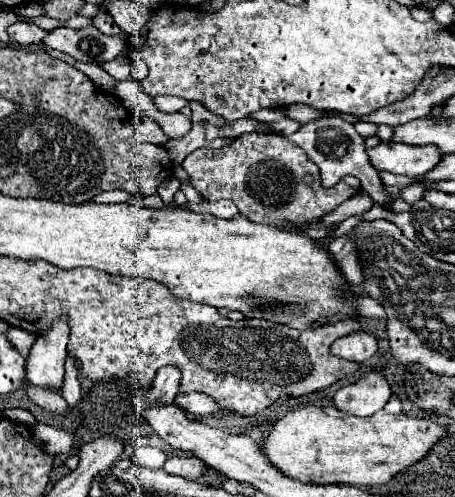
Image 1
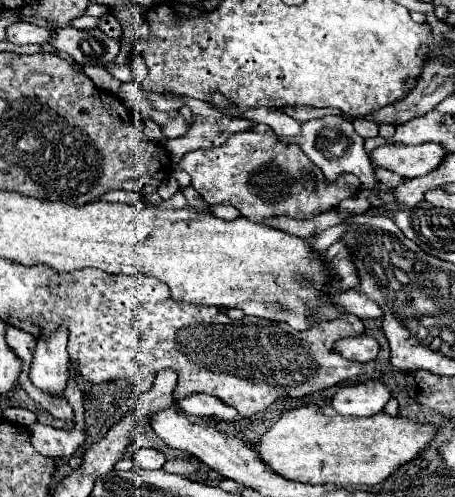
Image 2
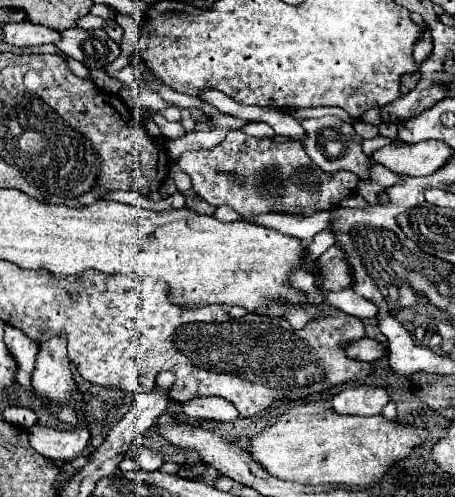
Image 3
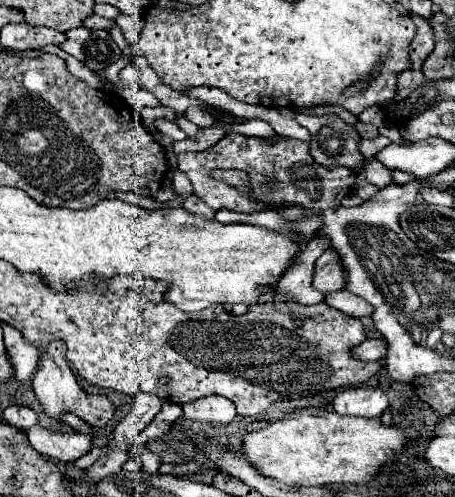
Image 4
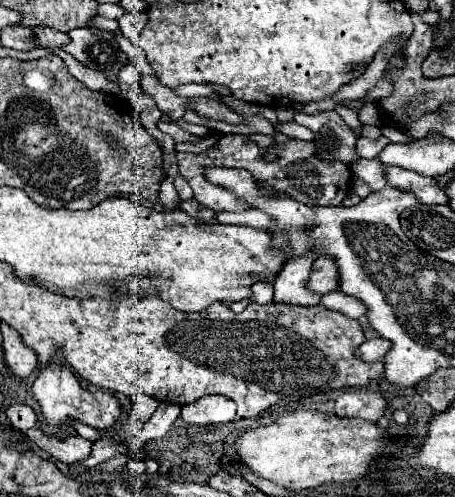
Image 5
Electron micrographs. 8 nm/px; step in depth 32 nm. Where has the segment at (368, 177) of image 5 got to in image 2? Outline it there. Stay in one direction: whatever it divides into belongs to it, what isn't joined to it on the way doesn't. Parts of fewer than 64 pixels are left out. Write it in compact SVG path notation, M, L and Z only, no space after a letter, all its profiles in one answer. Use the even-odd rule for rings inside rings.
M376 170L376 178L380 180L380 184L382 186L386 186L386 188L396 188L396 186L400 186L406 178L402 178L402 176L398 176L398 174L392 174L392 172L388 172L388 170Z

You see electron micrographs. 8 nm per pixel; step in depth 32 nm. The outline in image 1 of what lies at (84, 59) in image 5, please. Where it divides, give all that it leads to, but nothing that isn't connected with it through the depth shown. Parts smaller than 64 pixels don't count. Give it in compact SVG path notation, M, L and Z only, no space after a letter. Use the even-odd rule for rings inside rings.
M86 26L80 30L74 28L54 28L42 40L48 48L64 52L76 60L102 64L114 60L126 48L124 34L106 36L94 26Z

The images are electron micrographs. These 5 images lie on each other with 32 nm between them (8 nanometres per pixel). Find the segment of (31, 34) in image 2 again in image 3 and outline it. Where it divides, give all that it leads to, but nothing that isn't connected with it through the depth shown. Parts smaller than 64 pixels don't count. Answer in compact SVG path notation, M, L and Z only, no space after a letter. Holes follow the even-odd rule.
M10 22L4 26L4 42L14 46L42 46L50 42L54 44L56 38L60 40L56 30L30 22Z

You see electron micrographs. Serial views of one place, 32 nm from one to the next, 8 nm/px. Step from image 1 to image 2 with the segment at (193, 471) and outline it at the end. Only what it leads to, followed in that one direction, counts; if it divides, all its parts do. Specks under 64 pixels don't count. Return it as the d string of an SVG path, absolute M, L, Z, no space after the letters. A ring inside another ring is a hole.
M166 460L164 470L170 474L180 474L180 476L192 476L200 470L200 462L192 460Z

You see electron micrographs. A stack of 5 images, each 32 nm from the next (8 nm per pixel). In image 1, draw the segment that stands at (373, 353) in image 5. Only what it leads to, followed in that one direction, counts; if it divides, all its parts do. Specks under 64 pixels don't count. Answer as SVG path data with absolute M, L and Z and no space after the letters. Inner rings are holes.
M364 330L352 332L344 338L338 338L330 346L330 352L334 356L340 356L340 358L350 360L350 362L366 362L368 358L372 358L376 354L376 350L378 350L376 338Z

